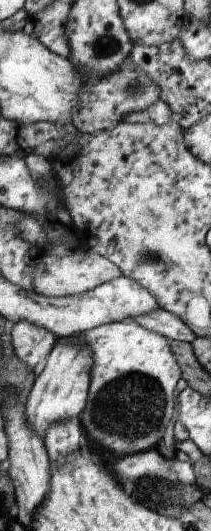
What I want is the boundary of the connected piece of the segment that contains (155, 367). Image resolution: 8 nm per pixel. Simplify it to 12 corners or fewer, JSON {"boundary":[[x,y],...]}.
{"boundary":[[128,320],[80,336],[92,352],[84,435],[151,450],[174,416],[180,366]]}

